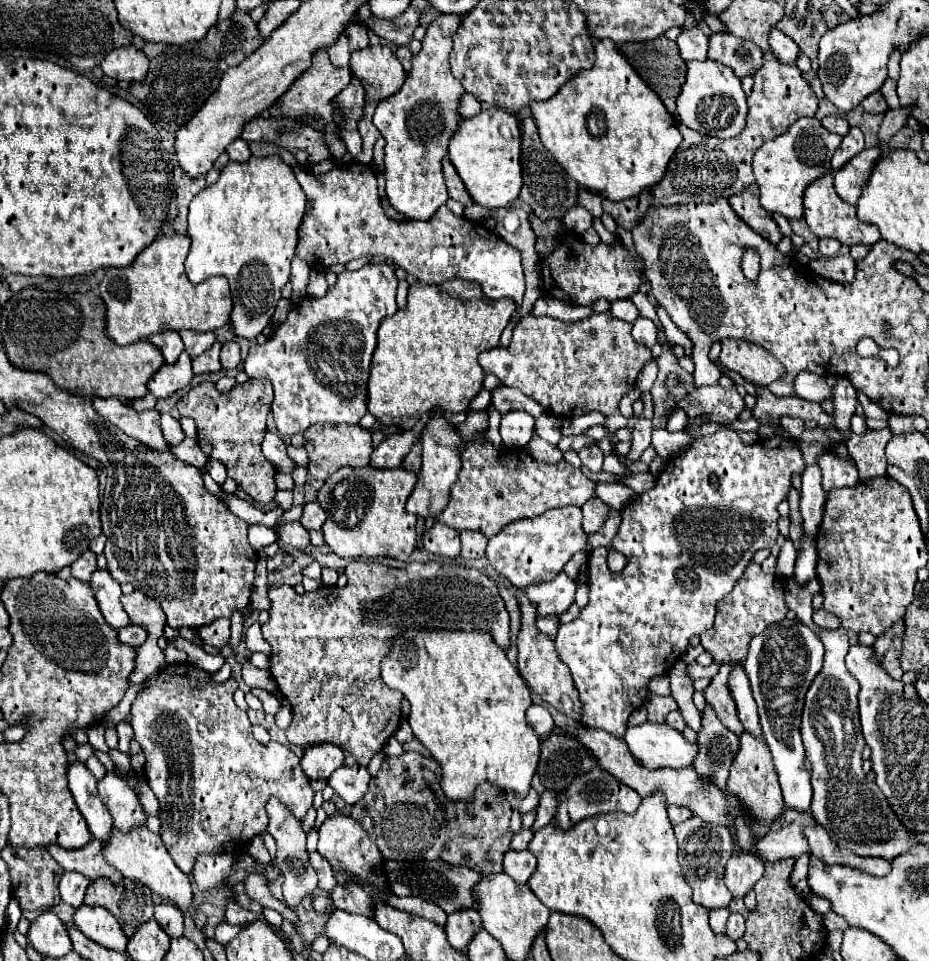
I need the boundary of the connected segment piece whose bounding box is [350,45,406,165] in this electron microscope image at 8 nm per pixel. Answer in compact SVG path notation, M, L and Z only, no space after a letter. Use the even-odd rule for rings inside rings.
M368 45L368 47L352 53L352 57L350 57L350 69L352 69L354 77L360 79L362 87L366 89L366 105L364 105L364 113L362 113L362 117L358 121L358 131L362 135L364 149L360 151L360 155L356 157L356 161L364 163L364 165L370 165L372 163L372 151L366 151L366 139L374 139L374 135L372 135L372 115L374 115L374 109L376 109L376 105L382 99L386 99L386 97L390 97L390 95L394 95L394 93L400 91L400 87L402 87L402 83L406 79L406 71L400 65L400 61L396 59L396 55L392 53L392 49L386 47L386 45L376 45L376 47Z

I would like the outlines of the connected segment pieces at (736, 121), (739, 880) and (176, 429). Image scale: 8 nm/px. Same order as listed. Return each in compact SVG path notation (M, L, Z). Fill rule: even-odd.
M706 59L706 61L688 61L686 63L688 65L688 71L686 71L686 81L684 81L684 85L682 85L682 91L680 91L680 97L676 99L676 113L674 113L674 117L678 119L678 123L680 123L680 119L682 119L682 125L686 125L686 127L690 127L690 129L694 129L694 131L698 131L698 133L704 133L704 135L716 135L716 137L720 137L720 139L732 139L732 137L736 137L742 129L744 129L744 123L746 123L746 115L748 115L748 103L746 103L746 93L744 93L744 89L740 87L740 79L732 73L732 69L728 69L726 65L722 65L722 63L716 63L716 61L710 61L710 59Z
M740 851L730 857L724 873L724 883L736 899L742 899L762 877L762 873L764 873L764 863L752 853Z
M160 413L160 429L164 433L164 439L172 445L180 443L184 439L184 433L180 429L180 423L170 413Z

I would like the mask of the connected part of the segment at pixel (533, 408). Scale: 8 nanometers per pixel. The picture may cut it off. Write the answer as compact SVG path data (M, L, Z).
M500 385L500 387L496 387L496 389L492 391L492 405L494 405L494 409L500 411L502 415L508 413L508 411L516 411L516 409L526 411L526 413L530 413L532 417L540 417L540 415L544 413L544 407L538 405L534 399L530 399L528 395L524 395L524 393L518 391L518 389L504 387L504 385Z

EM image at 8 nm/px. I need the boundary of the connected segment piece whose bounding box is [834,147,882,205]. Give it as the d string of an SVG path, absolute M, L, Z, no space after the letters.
M872 147L872 149L864 149L860 151L860 155L852 157L842 169L834 171L834 187L836 193L850 205L856 205L862 189L866 187L870 173L874 169L874 163L880 157L880 147Z

